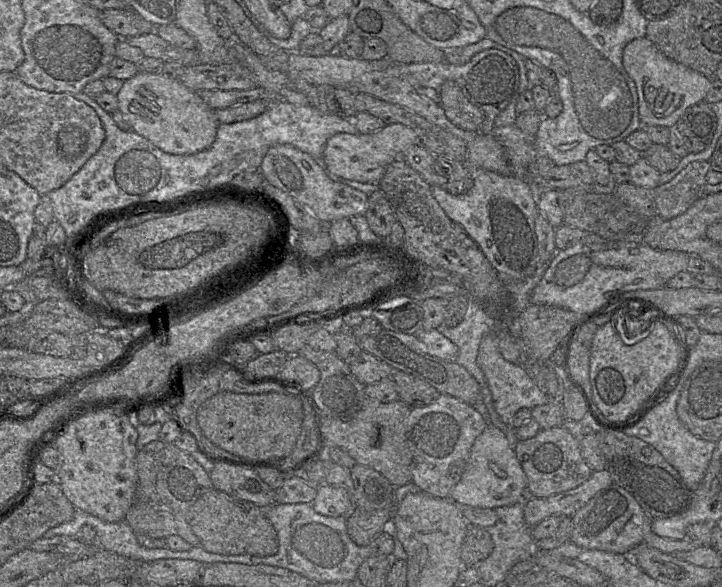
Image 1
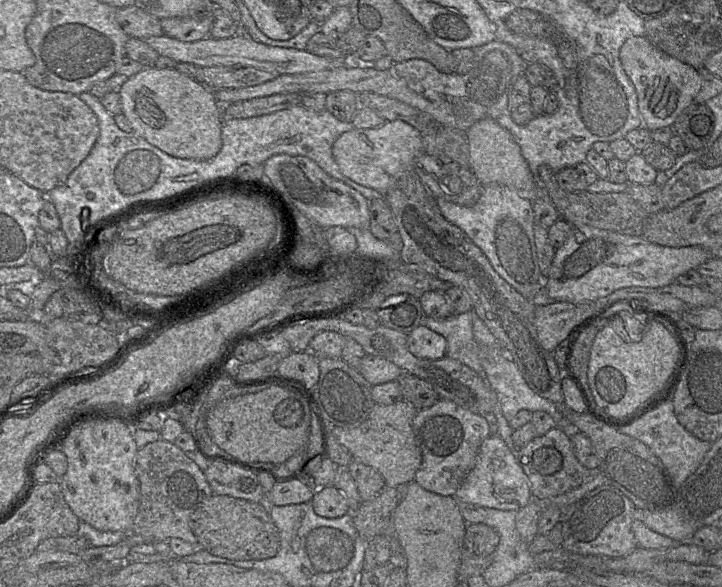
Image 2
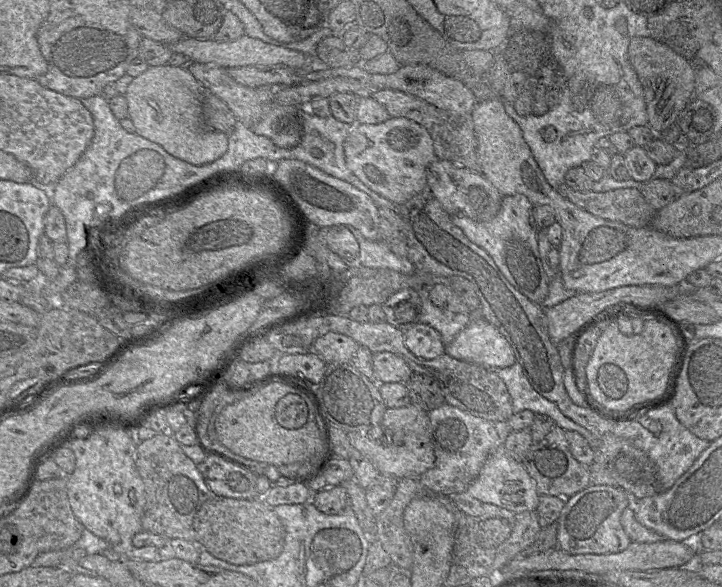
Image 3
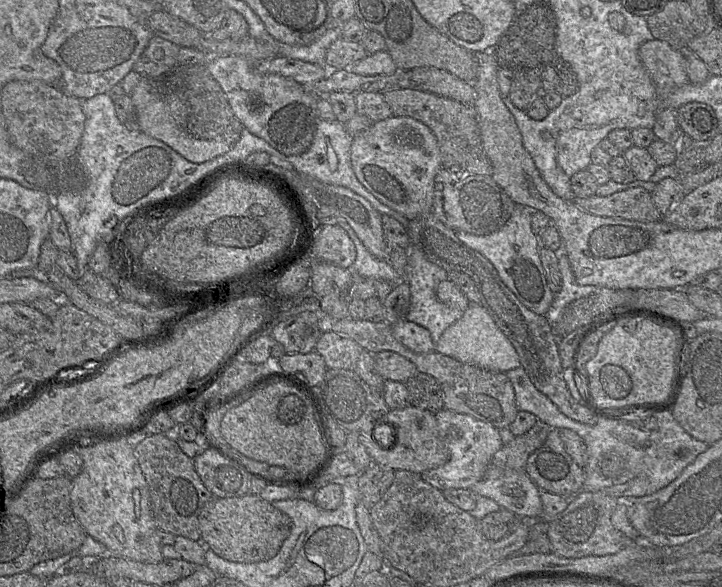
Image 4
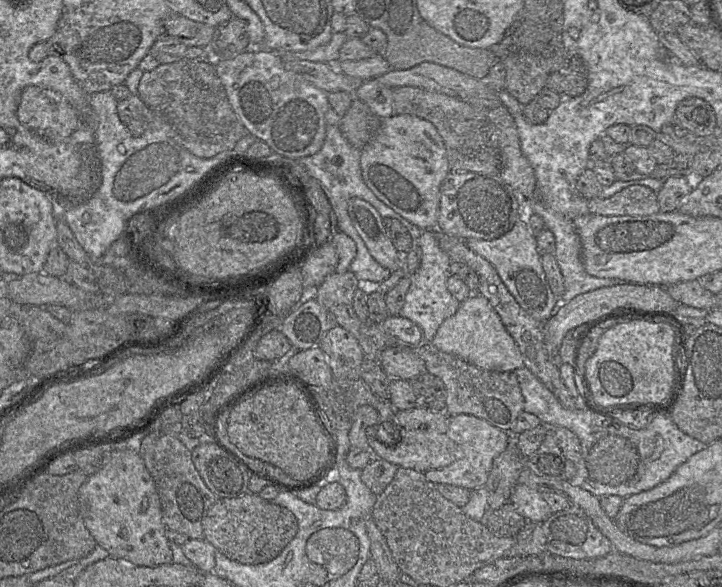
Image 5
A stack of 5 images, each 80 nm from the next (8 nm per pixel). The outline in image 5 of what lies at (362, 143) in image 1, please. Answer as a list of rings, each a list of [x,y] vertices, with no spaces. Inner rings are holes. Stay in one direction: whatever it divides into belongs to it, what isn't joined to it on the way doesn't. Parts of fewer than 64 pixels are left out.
[[[397,115],[382,119],[373,138],[360,150],[362,178],[374,195],[400,216],[423,230],[436,229],[440,187],[450,172],[444,141],[436,127],[414,115]]]

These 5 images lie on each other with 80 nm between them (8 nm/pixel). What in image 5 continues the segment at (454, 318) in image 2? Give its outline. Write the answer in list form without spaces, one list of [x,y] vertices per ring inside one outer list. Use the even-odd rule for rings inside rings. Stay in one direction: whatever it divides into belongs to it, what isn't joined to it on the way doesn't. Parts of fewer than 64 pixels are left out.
[[[423,230],[419,238],[422,251],[419,268],[410,275],[411,285],[398,316],[409,319],[423,332],[424,342],[431,342],[441,323],[453,316],[460,302],[448,291],[446,282],[450,276],[450,258],[438,245],[434,230]]]

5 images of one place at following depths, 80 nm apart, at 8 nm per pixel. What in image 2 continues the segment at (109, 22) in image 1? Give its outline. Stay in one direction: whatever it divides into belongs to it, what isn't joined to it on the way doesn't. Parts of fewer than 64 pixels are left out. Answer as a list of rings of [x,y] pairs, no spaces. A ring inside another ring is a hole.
[[[136,6],[118,9],[116,21],[129,38],[145,40],[164,35],[161,20]]]

